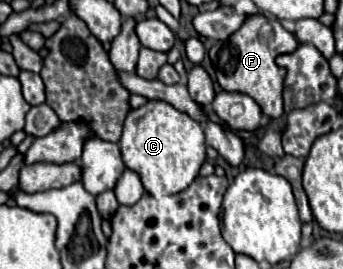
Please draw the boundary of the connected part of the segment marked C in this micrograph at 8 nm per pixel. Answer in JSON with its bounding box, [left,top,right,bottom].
[120,99,206,193]

